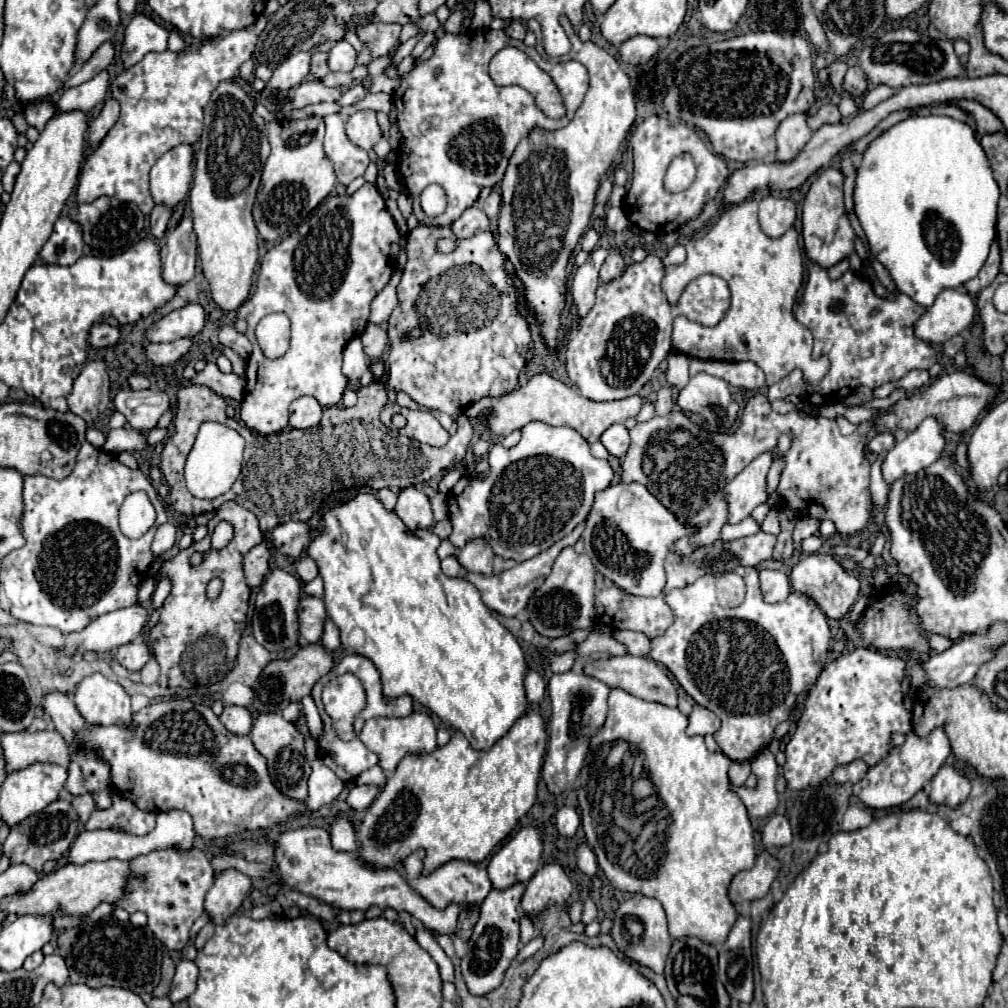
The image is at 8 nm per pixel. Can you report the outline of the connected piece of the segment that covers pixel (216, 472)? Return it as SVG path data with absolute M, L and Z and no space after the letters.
M218 422L200 426L186 460L186 476L238 476L242 468L244 438Z

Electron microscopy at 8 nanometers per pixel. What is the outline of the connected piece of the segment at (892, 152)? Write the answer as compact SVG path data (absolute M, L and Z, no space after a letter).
M948 116L902 120L868 146L858 164L854 212L862 224L870 252L886 266L896 282L896 290L924 308L930 308L942 290L962 288L980 272L996 236L996 204L998 184L992 178L982 146L968 124Z

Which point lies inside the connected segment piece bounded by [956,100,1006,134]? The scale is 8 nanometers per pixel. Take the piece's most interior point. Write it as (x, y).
(987, 123)

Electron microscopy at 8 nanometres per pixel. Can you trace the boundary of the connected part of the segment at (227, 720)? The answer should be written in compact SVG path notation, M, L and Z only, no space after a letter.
M224 706L220 722L228 732L236 736L246 736L252 730L252 716L248 708L242 708L242 706Z

